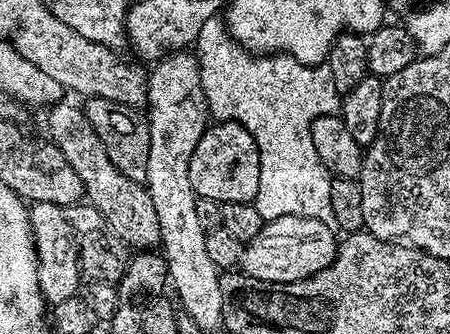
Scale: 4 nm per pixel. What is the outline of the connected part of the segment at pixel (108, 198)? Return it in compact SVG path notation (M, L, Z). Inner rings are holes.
M56 102L50 106L48 110L49 117L47 119L47 127L52 141L57 145L56 150L61 154L67 165L71 167L83 183L84 196L87 201L95 207L96 211L103 217L107 223L106 228L128 246L137 249L147 249L156 246L159 243L160 226L157 222L157 209L153 206L152 197L148 194L146 188L135 179L125 177L121 174L116 166L109 161L108 155L105 153L104 146L100 144L100 139L93 129L87 123L84 112L69 104Z

